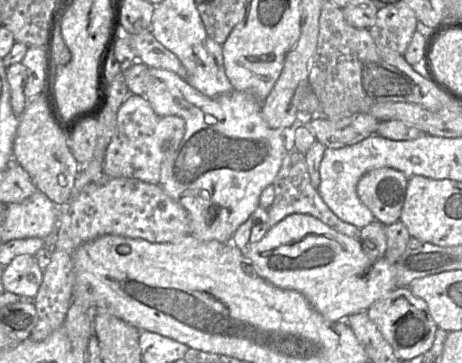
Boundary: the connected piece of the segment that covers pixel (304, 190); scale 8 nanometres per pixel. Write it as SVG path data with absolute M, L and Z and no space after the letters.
M295 148L287 150L281 168L275 177L272 186L275 191L275 198L271 206L267 209L269 227L276 225L285 217L296 214L311 215L333 230L352 239L359 240L360 229L340 220L325 204L318 191L312 186L305 155Z

